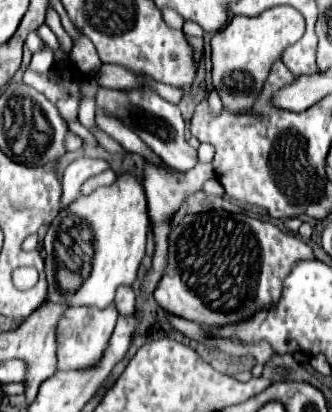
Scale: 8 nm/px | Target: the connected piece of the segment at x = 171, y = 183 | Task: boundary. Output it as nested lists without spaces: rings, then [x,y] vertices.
[[[148,162],[146,166],[146,182],[144,182],[144,190],[146,190],[146,198],[148,198],[148,214],[150,214],[150,220],[152,220],[152,228],[154,228],[154,238],[156,238],[156,252],[154,252],[154,258],[152,258],[152,272],[146,276],[146,282],[142,286],[144,292],[154,292],[160,276],[162,276],[162,268],[166,266],[166,238],[168,238],[168,232],[170,232],[170,226],[168,226],[168,220],[170,216],[180,208],[182,200],[192,194],[192,192],[198,192],[202,188],[202,184],[214,176],[214,170],[212,170],[212,162],[201,163],[198,162],[188,174],[168,174],[166,170],[154,166]]]

